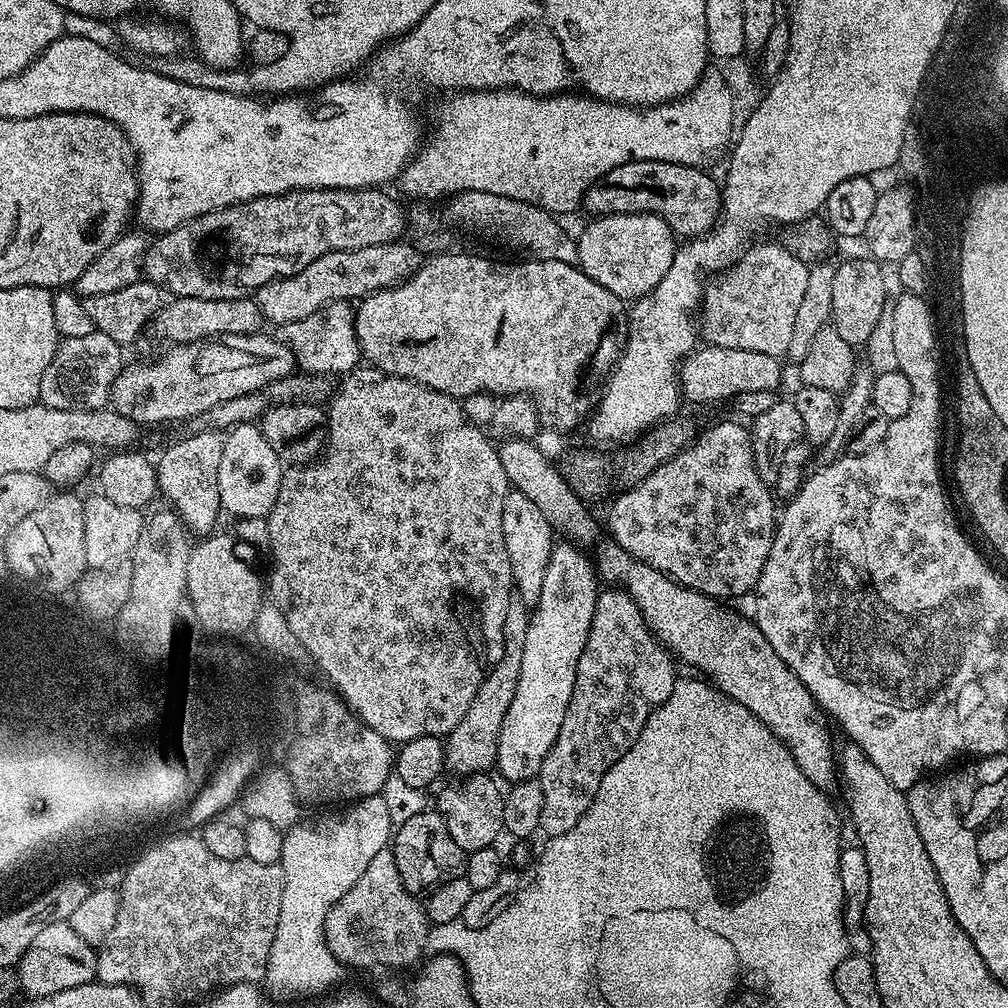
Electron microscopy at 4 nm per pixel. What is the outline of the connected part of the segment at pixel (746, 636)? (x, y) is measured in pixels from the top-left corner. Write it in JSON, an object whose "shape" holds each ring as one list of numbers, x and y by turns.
{"shape":[[613,540,606,541,607,543,601,548,598,554,598,562,596,561,596,572,597,575,603,580,603,578,608,582,614,582,616,586,621,587,621,589,629,596,629,599,636,605,641,619,645,623,645,627,648,628,650,632,652,632,653,636,663,644,668,650,677,658,681,658,681,660,690,665,697,668,700,673,703,674,727,699,736,701,737,704,742,705,746,710,750,710,750,714,756,717,757,720,761,720,762,723,768,729,771,730,778,740,782,740,784,742,785,748,788,749,788,753,792,755,794,758,794,762,800,767,802,770,802,774,809,780,811,784,815,784,817,788,824,790,827,789,827,784,831,782,832,776,837,775,838,772,838,760,834,755,834,748,832,752,832,736,828,733,828,728,826,725,820,721,820,716,822,717,822,709,819,704,816,703,816,699,812,697,810,694,810,690,806,690,806,686,802,683,801,680,795,676,786,666,786,662,782,662,781,656,774,650,773,646,770,645,770,642,767,642,766,636,762,634,761,630,757,625,751,620,740,620,736,624,736,628,732,628,734,622,730,615,724,614,722,615,720,612,720,608,717,604,719,604,713,597,707,596,702,592,695,591,692,588,688,588,683,584,678,584,676,581,670,579,667,576,667,573,660,572,657,568,650,566,648,563,642,562,640,559,634,558,628,551,622,550,620,546,616,544]]}

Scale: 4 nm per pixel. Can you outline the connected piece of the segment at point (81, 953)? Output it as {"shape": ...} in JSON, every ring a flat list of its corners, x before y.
{"shape":[[57,922,46,925,38,930,38,936,15,965,14,971,18,981,18,988,25,997,39,998,53,996,62,990,70,990,74,986,93,983,96,974,97,949,88,944,67,922]]}

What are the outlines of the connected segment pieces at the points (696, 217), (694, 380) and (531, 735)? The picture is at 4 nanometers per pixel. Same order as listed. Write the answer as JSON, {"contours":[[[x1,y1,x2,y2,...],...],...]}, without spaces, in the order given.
{"contours":[[[628,160,583,189,582,208,592,218,618,214,657,216,677,237,700,238,711,232,722,216,721,185,717,181,715,184,702,169,665,160]],[[717,344,697,346,683,357,679,365,678,387,685,401,693,400,696,404,708,404,711,400,722,400,726,396,733,398,743,391,776,392,780,384,780,363,777,357,758,354,754,350,734,350]],[[561,543,552,549,542,586,534,600,536,609,531,609,528,617,525,649,519,658,522,670,518,678,518,690,514,690,510,710,506,710,498,734,494,768,508,782,532,780,557,736,561,718,572,696,577,658,584,648,596,605,598,580,593,565,588,565,587,558,579,556,571,543]]]}

